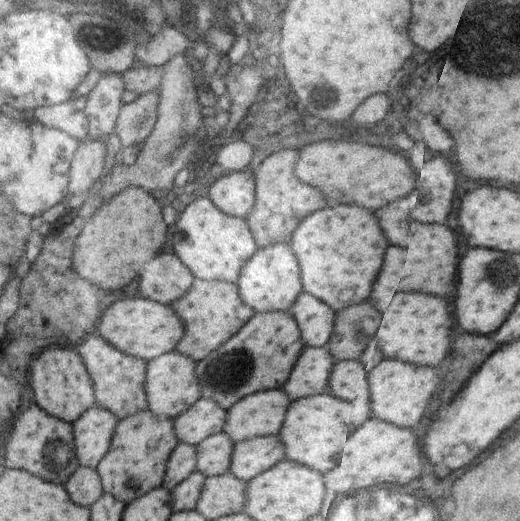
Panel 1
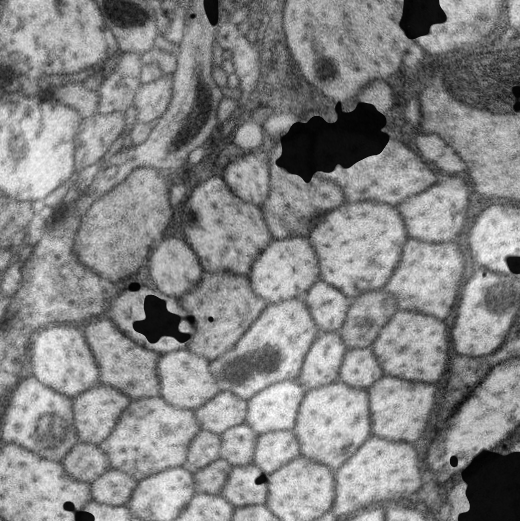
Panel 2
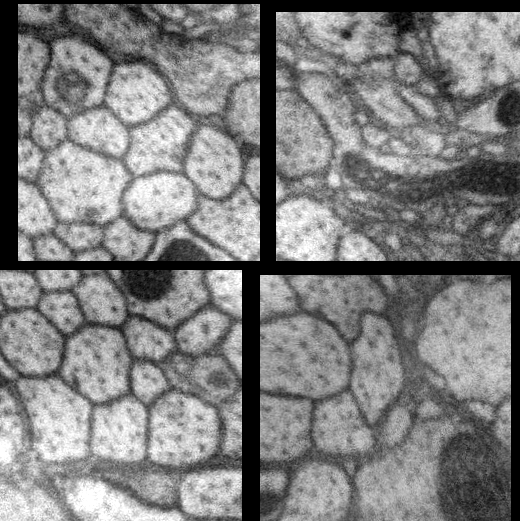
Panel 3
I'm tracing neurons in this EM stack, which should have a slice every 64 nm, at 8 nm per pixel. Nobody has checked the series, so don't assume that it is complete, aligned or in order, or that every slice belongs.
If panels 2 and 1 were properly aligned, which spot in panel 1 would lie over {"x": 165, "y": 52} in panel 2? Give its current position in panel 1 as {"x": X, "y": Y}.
{"x": 146, "y": 71}

